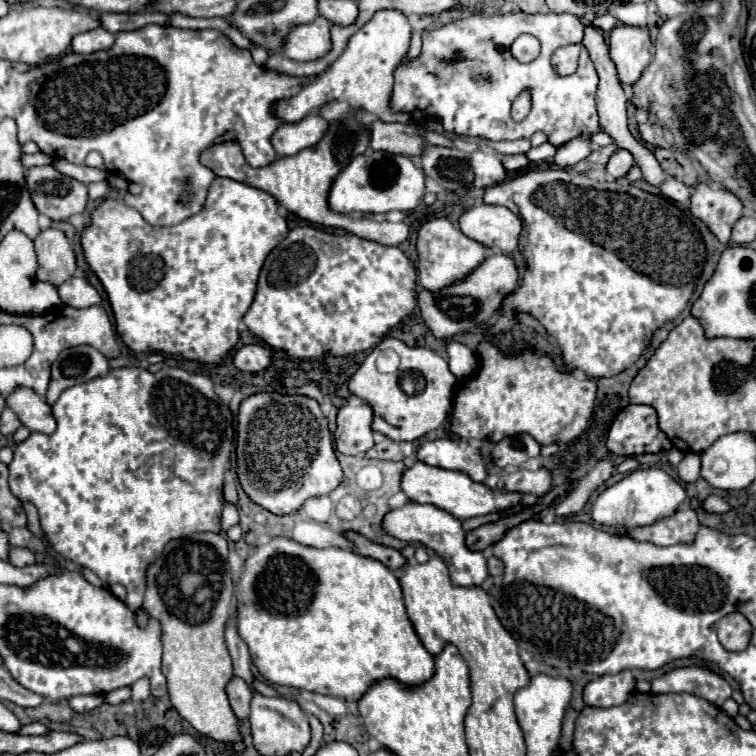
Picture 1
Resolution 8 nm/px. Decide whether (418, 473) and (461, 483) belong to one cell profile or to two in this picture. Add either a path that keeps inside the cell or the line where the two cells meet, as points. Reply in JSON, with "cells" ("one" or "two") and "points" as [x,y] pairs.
{"cells":"one","points":[[440,477]]}

